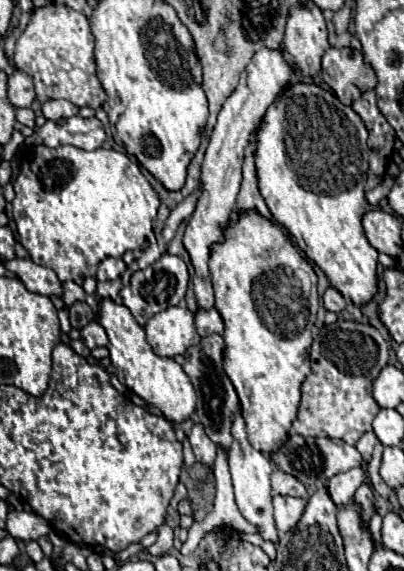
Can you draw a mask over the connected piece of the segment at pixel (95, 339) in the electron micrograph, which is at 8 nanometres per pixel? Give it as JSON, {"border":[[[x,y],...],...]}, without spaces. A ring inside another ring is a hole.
{"border":[[[90,322],[88,326],[82,328],[82,342],[94,350],[98,346],[108,346],[108,336],[106,336],[106,330],[98,324],[98,322]]]}

